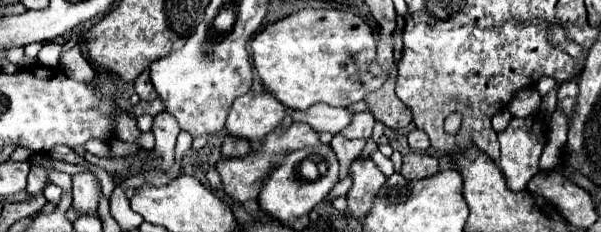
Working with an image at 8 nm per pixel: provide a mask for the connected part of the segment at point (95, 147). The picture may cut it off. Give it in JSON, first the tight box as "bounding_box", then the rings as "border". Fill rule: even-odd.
{"bounding_box":[86,139,110,159],"border":[[[98,139],[88,141],[88,143],[86,143],[86,151],[88,151],[88,153],[92,153],[92,155],[96,155],[96,157],[100,157],[100,159],[110,157],[110,147],[108,147],[106,143],[98,141]]]}

